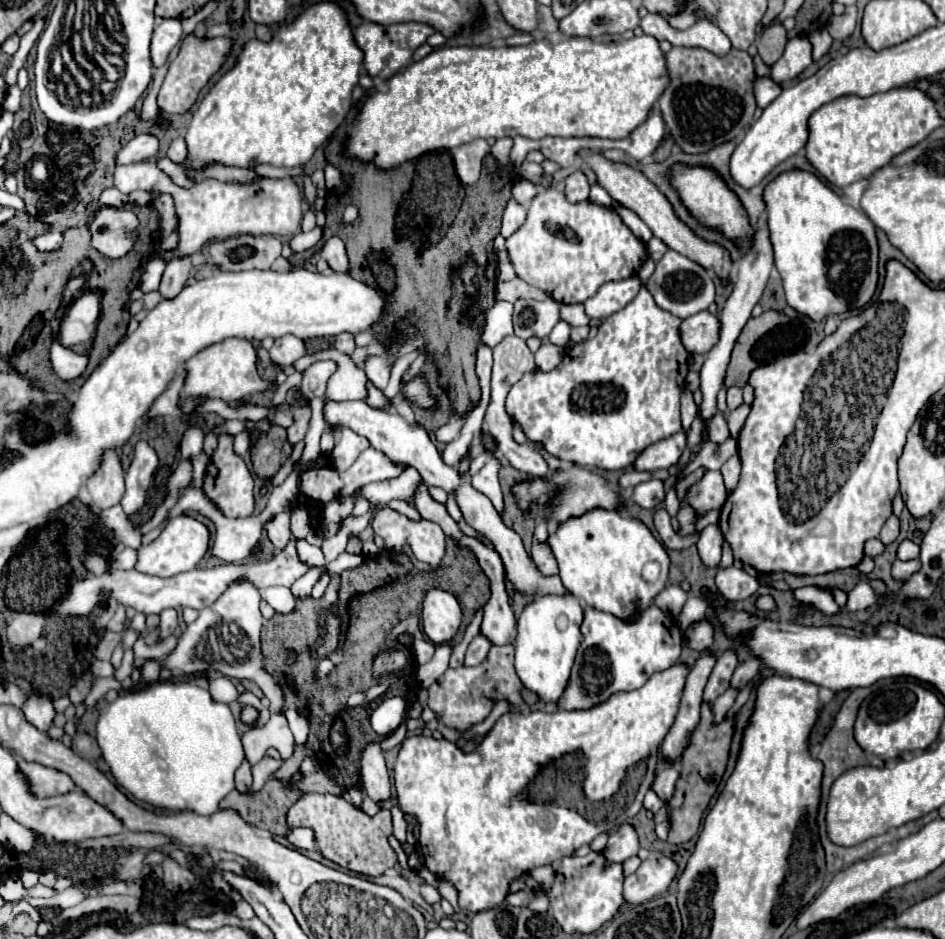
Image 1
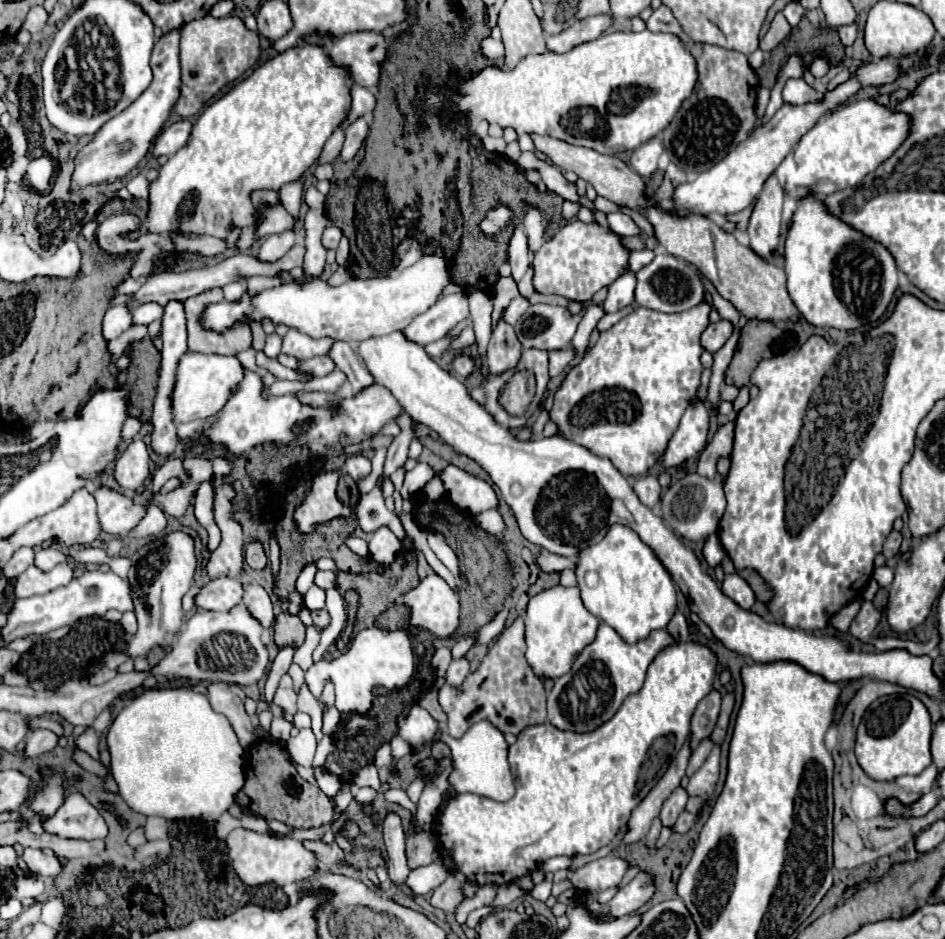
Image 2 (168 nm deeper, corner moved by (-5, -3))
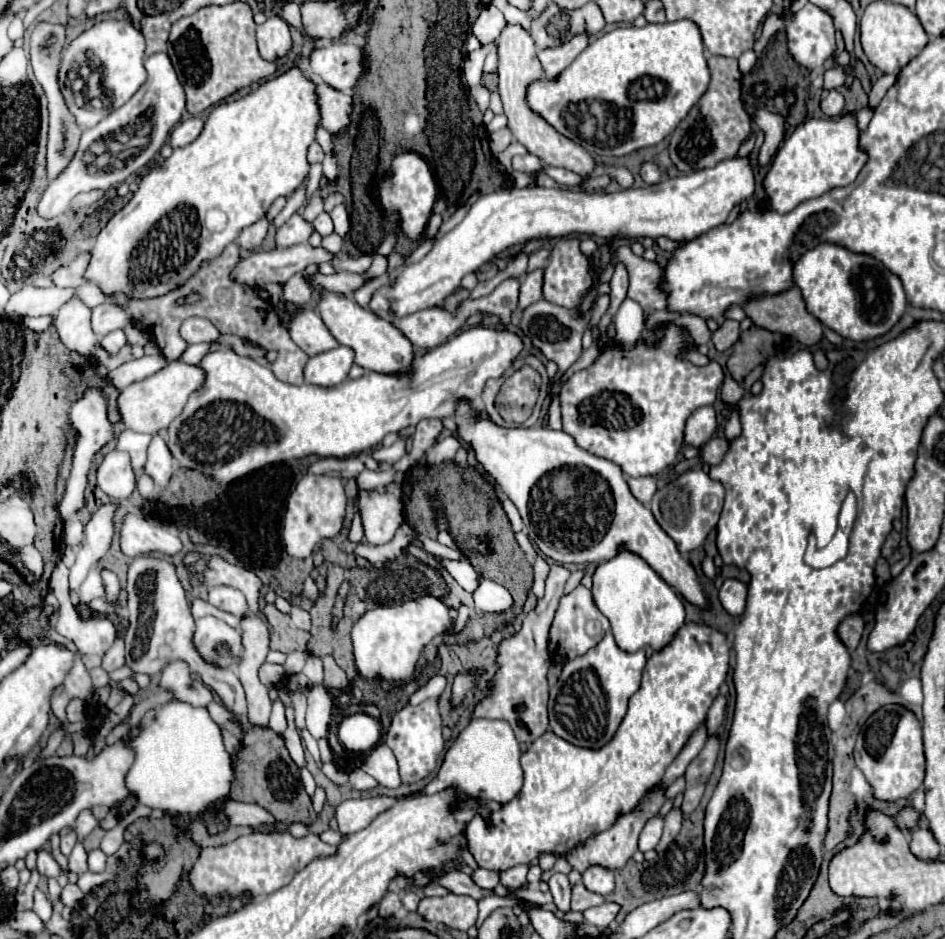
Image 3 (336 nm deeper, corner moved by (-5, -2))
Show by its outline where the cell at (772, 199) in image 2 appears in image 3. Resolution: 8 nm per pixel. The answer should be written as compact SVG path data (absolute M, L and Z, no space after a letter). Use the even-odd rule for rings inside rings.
M760 108L756 112L754 120L756 120L758 128L764 132L764 144L762 144L762 150L758 154L758 164L766 168L770 164L772 156L776 154L780 142L784 140L784 122L786 122L786 118L782 114Z

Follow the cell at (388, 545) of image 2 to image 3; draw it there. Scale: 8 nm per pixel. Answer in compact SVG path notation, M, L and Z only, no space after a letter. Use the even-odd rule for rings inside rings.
M390 482L382 492L360 490L356 508L362 518L364 536L374 546L390 542L396 528L404 522L404 506L400 500L400 486L396 482Z

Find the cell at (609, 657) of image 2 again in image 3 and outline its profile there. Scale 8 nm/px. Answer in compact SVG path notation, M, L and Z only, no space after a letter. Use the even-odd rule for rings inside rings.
M606 632L606 636L586 654L568 660L556 686L550 688L548 712L552 732L574 746L592 750L606 746L626 716L628 700L640 688L646 662L644 650L634 654L622 652L614 642L612 632Z

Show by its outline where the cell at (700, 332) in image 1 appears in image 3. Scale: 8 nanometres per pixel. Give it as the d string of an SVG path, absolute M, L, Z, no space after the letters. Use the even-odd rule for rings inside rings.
M726 318L720 328L712 334L712 342L716 346L716 350L728 350L730 346L734 346L734 342L740 338L740 322Z

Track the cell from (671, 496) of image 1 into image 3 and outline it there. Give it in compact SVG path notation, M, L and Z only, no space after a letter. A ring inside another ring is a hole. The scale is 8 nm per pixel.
M702 406L696 412L692 412L692 416L686 422L686 444L692 444L696 448L700 448L704 442L708 442L712 438L716 430L716 412L712 406Z

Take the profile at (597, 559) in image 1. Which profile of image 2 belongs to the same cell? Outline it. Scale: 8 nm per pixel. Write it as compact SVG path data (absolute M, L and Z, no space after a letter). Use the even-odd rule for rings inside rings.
M614 525L600 543L580 551L574 573L584 607L614 627L626 643L636 643L646 639L650 631L666 627L676 611L676 585L670 573L630 527Z

